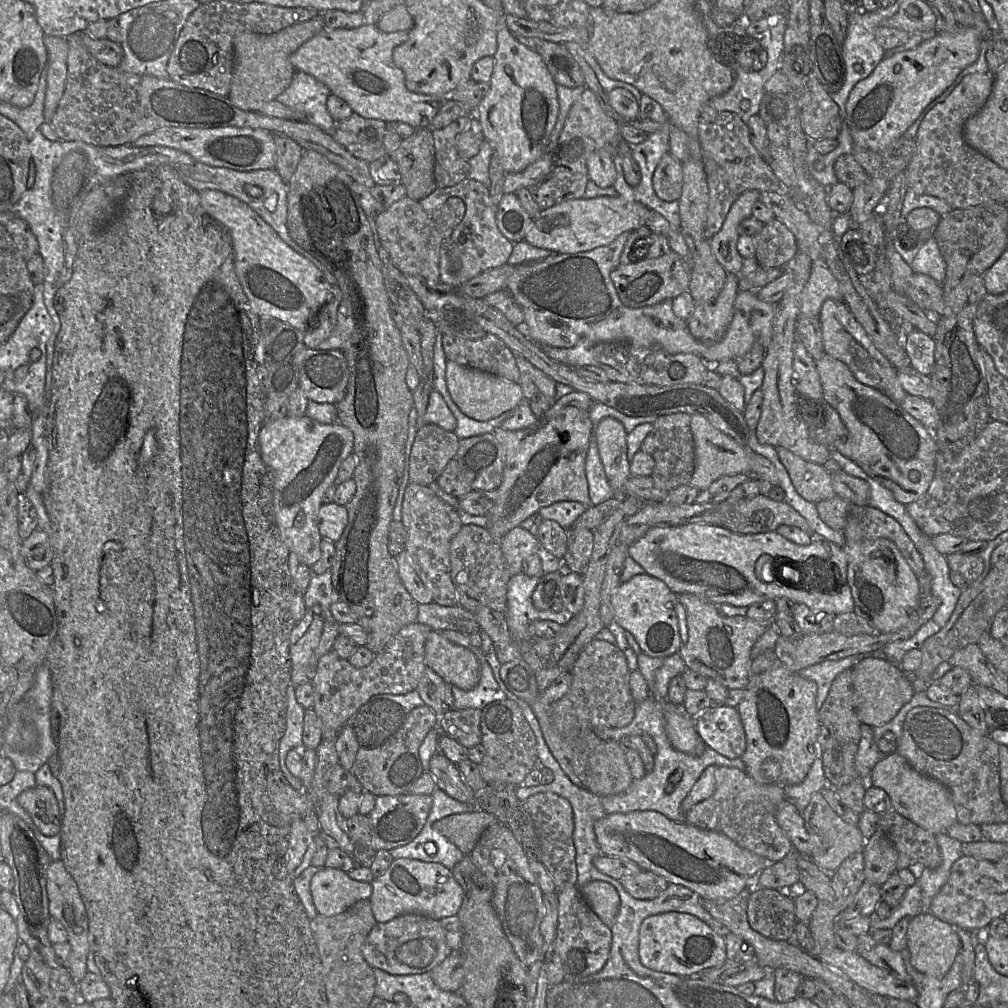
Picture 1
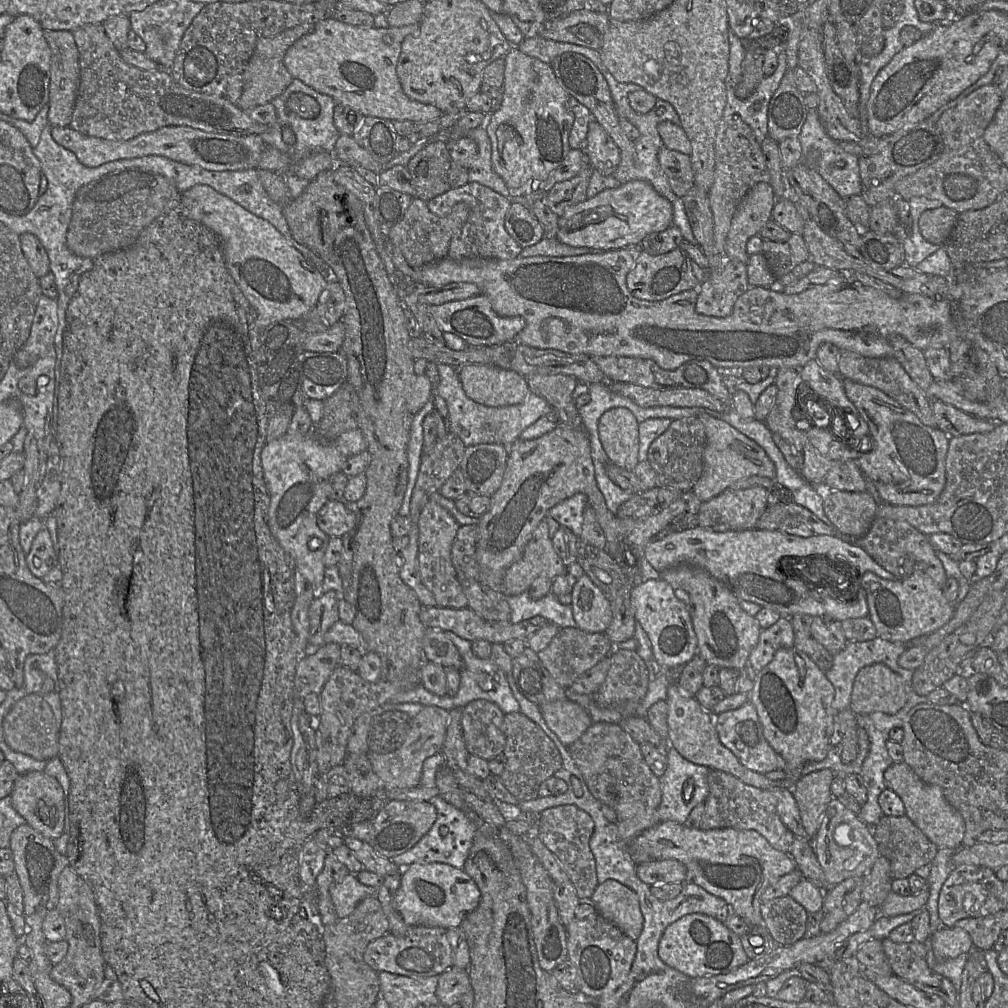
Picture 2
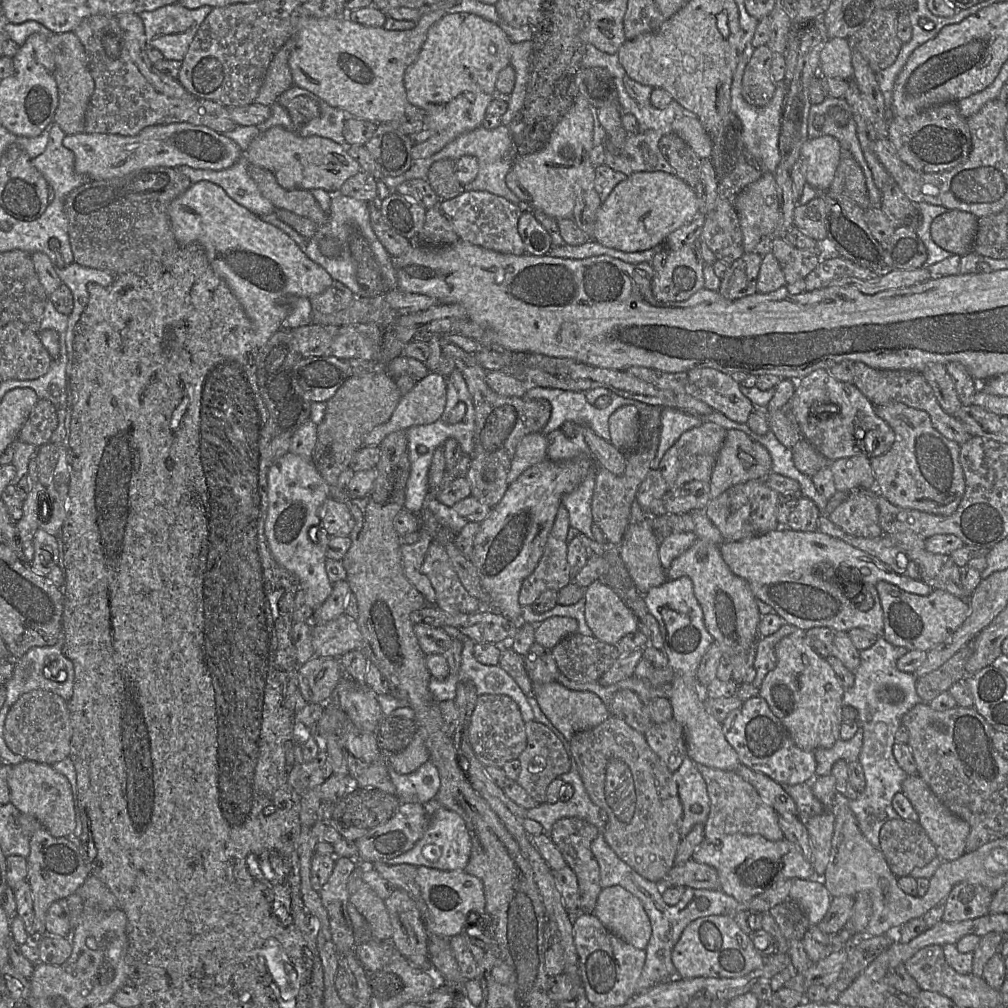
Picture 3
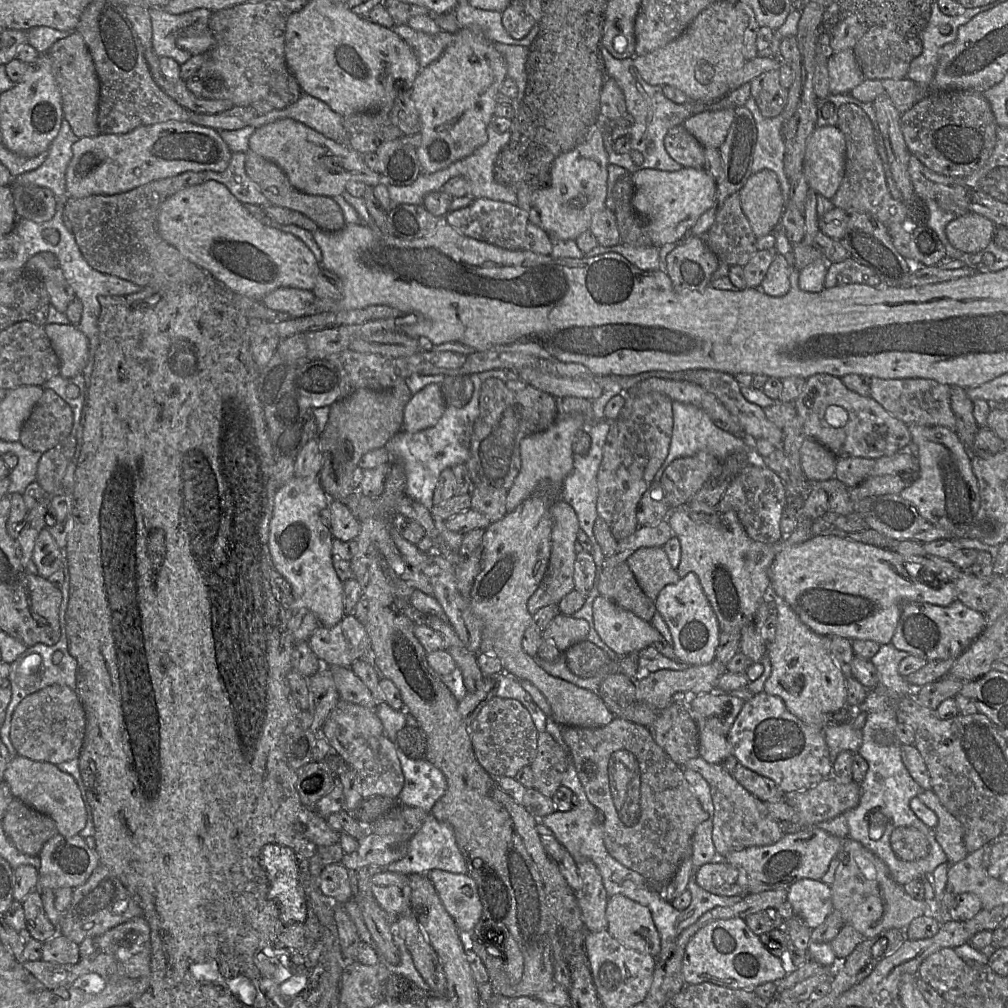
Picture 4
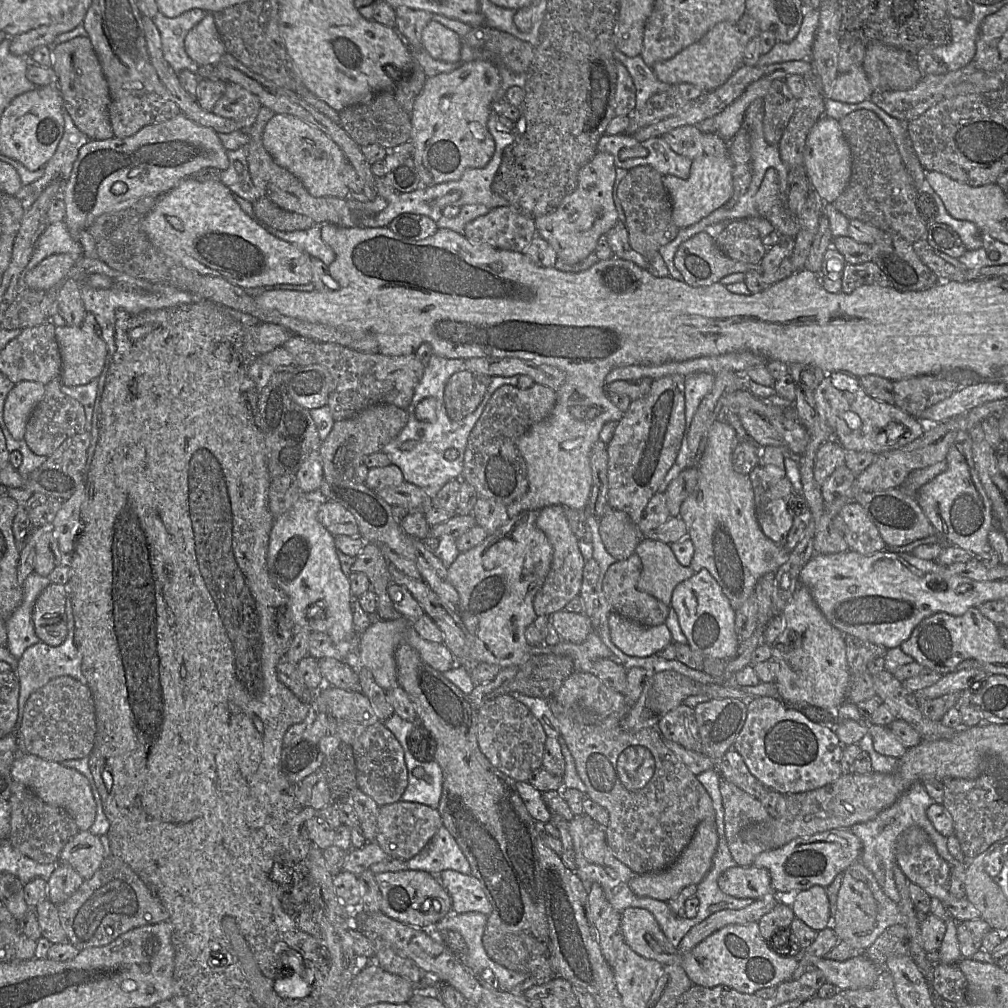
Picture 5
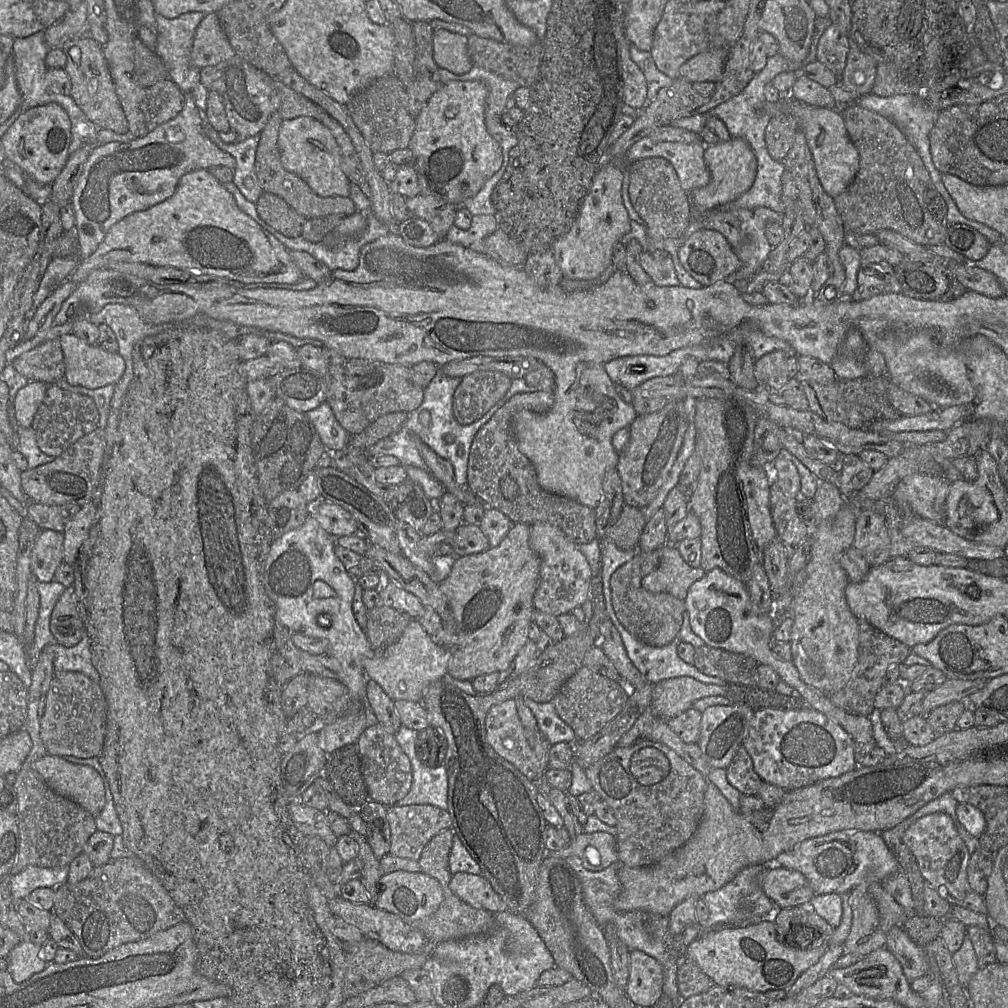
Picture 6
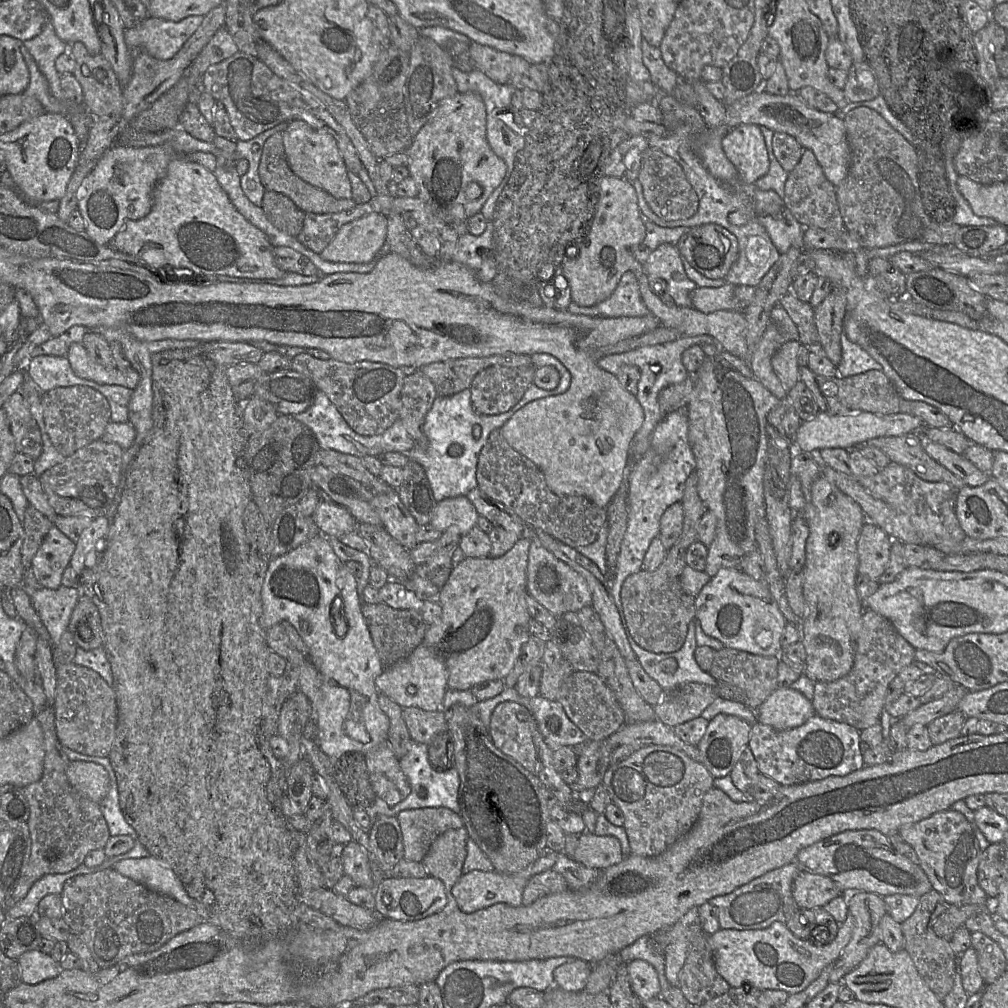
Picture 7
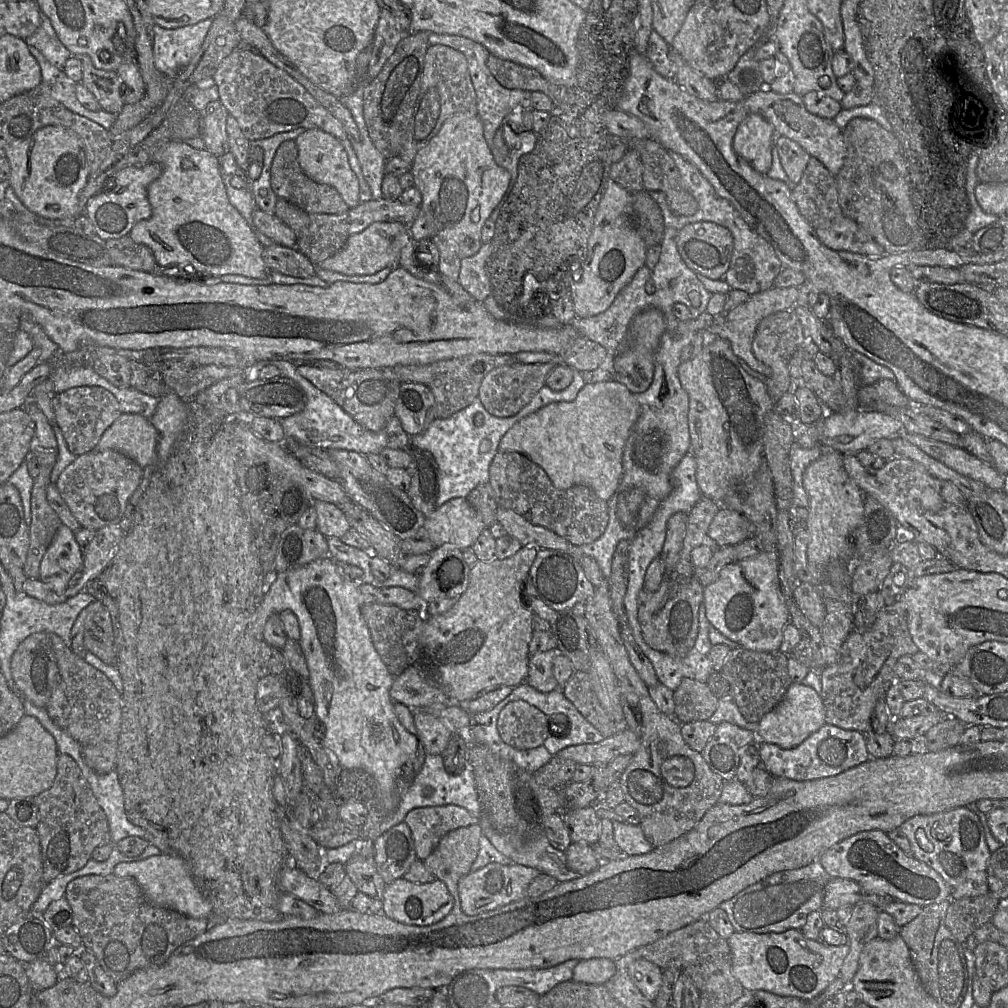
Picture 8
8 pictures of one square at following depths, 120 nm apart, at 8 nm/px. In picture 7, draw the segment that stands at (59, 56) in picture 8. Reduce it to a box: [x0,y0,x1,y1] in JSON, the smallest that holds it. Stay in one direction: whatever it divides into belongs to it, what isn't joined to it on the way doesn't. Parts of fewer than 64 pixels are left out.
[22,21,71,101]

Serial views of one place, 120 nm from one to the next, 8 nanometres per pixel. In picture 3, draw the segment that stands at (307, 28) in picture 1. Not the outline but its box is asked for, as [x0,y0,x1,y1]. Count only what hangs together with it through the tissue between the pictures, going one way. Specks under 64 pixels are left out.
[254,35,295,106]

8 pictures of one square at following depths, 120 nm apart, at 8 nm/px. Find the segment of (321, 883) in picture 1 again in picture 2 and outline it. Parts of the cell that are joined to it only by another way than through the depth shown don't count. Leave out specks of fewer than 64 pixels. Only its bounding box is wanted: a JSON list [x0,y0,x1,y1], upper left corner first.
[330,873,379,918]

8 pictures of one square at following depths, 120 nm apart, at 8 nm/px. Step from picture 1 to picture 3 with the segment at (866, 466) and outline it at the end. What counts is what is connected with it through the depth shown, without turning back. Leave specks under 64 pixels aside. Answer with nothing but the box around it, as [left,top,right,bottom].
[869,402,966,516]

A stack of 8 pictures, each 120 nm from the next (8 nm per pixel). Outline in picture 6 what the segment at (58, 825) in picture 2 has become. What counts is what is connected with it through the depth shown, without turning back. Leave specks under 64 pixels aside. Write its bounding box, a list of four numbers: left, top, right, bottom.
[33,755,105,816]

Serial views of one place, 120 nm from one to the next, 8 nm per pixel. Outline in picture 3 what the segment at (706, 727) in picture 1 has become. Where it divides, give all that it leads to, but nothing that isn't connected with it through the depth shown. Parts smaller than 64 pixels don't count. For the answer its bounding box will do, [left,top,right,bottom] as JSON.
[721,695,817,785]

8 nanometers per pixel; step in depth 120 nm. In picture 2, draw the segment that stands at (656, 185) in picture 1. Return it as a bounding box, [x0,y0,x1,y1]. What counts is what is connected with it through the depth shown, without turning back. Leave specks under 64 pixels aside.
[658,146,695,198]

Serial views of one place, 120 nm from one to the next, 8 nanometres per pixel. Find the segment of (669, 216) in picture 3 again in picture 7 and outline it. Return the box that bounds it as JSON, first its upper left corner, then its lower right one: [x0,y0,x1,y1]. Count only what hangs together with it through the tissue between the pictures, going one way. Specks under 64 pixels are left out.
[722,124,769,184]

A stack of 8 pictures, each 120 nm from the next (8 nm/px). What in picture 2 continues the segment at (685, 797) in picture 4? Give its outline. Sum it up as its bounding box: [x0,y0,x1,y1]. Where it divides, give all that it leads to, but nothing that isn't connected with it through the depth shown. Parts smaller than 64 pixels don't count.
[568,723,662,850]

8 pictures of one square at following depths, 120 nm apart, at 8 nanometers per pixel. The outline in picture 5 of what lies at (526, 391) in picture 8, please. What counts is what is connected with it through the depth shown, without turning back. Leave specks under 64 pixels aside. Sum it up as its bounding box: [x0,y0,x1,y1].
[444,370,491,420]

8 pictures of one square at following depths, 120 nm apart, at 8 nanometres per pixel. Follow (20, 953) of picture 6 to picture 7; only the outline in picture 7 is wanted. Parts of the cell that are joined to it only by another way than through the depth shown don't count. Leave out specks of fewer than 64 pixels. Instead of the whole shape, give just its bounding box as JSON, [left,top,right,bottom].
[17,950,62,985]

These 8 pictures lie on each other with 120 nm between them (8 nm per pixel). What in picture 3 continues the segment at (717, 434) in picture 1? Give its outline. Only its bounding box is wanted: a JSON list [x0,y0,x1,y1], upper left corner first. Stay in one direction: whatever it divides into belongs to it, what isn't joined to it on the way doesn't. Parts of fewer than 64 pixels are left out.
[710,430,771,499]

